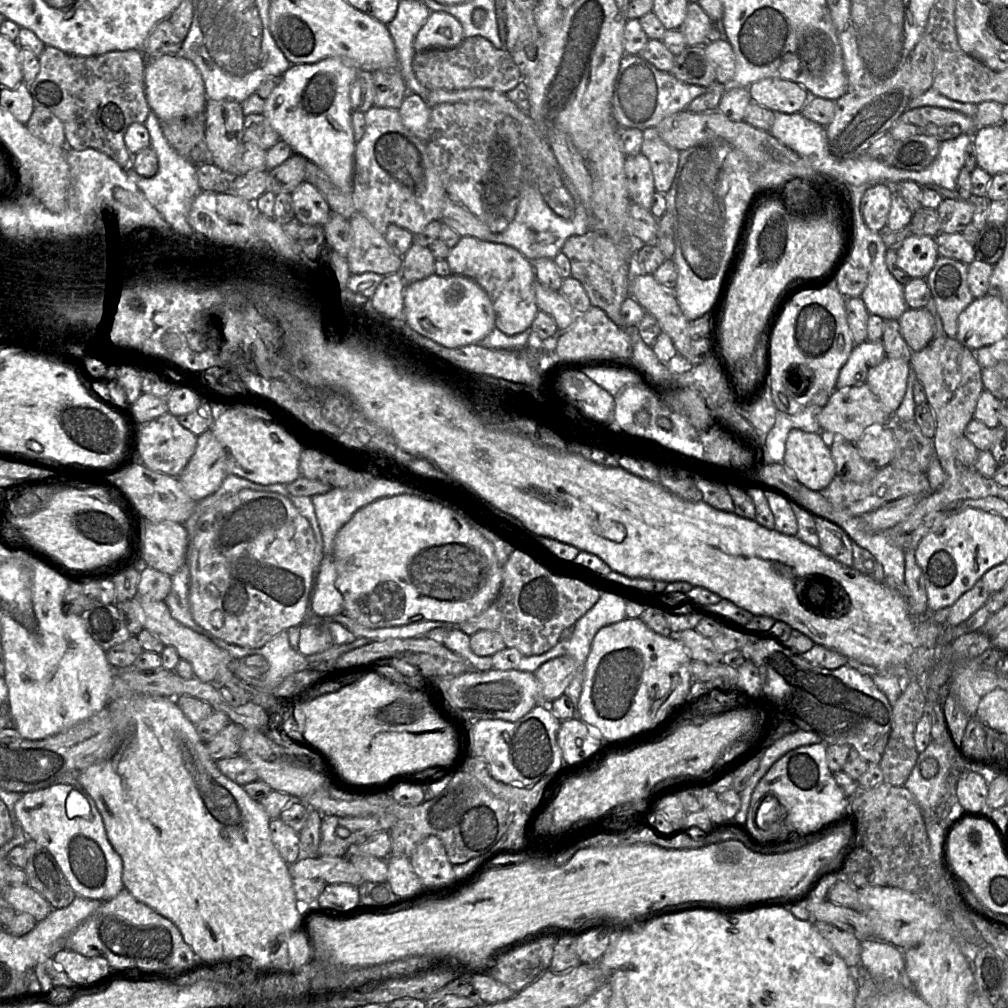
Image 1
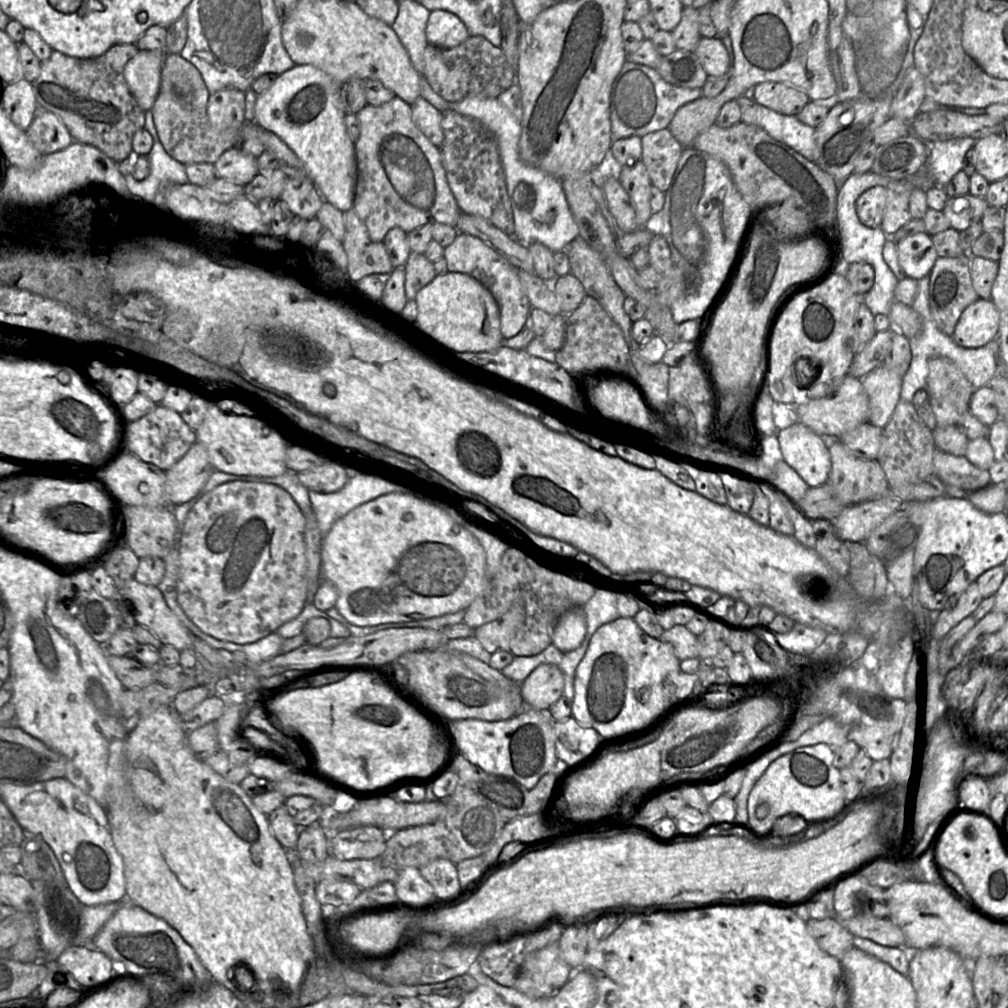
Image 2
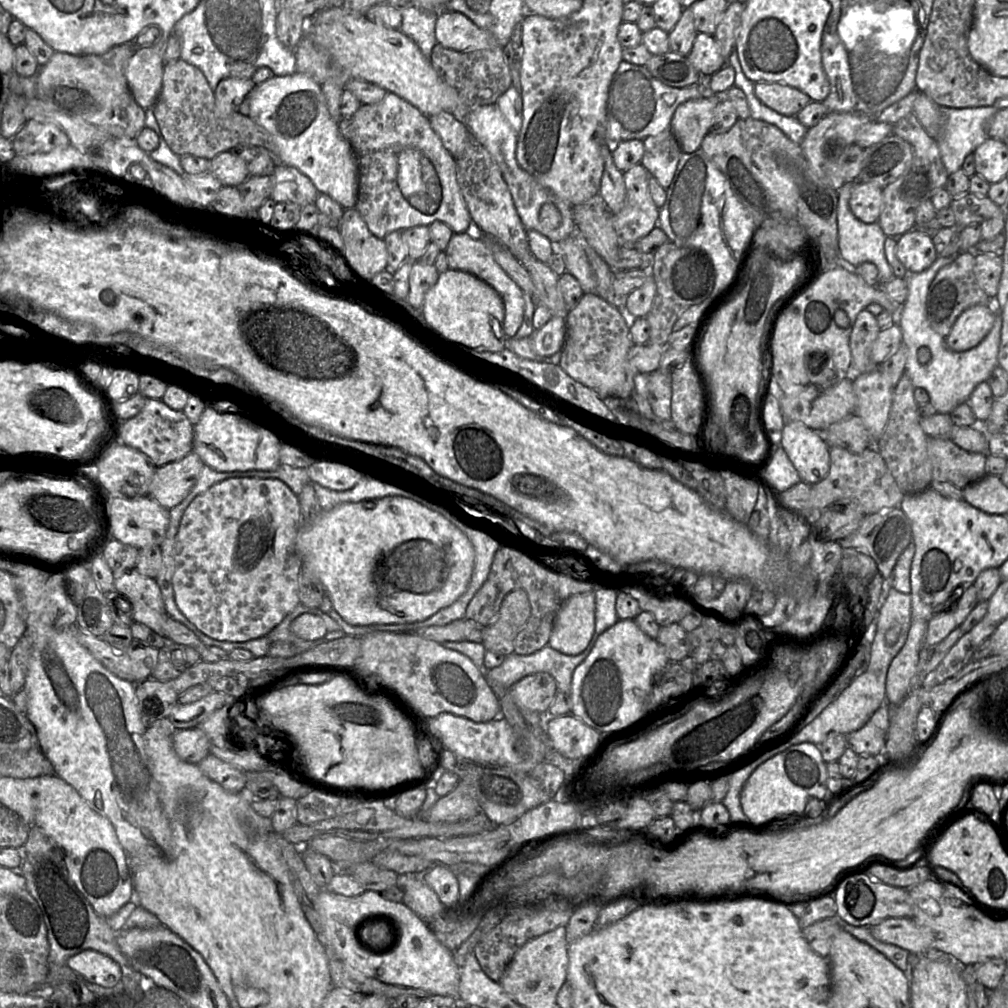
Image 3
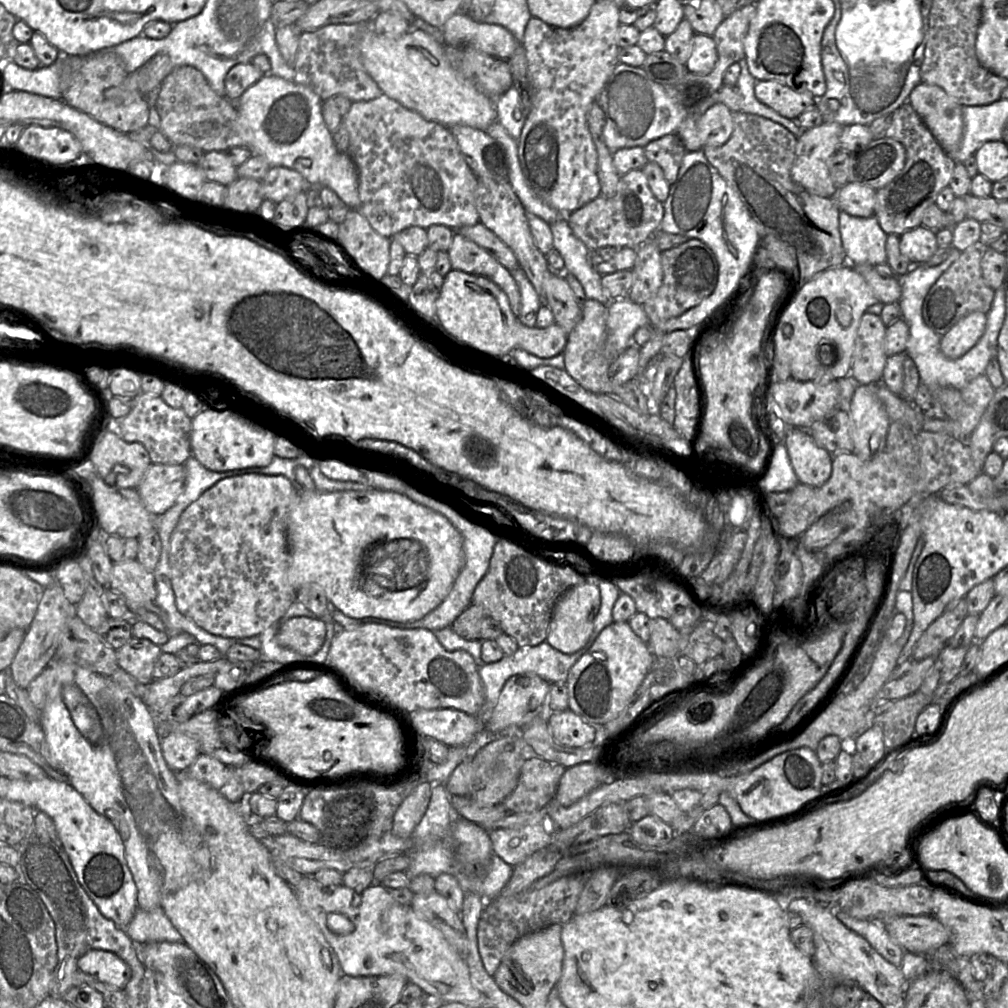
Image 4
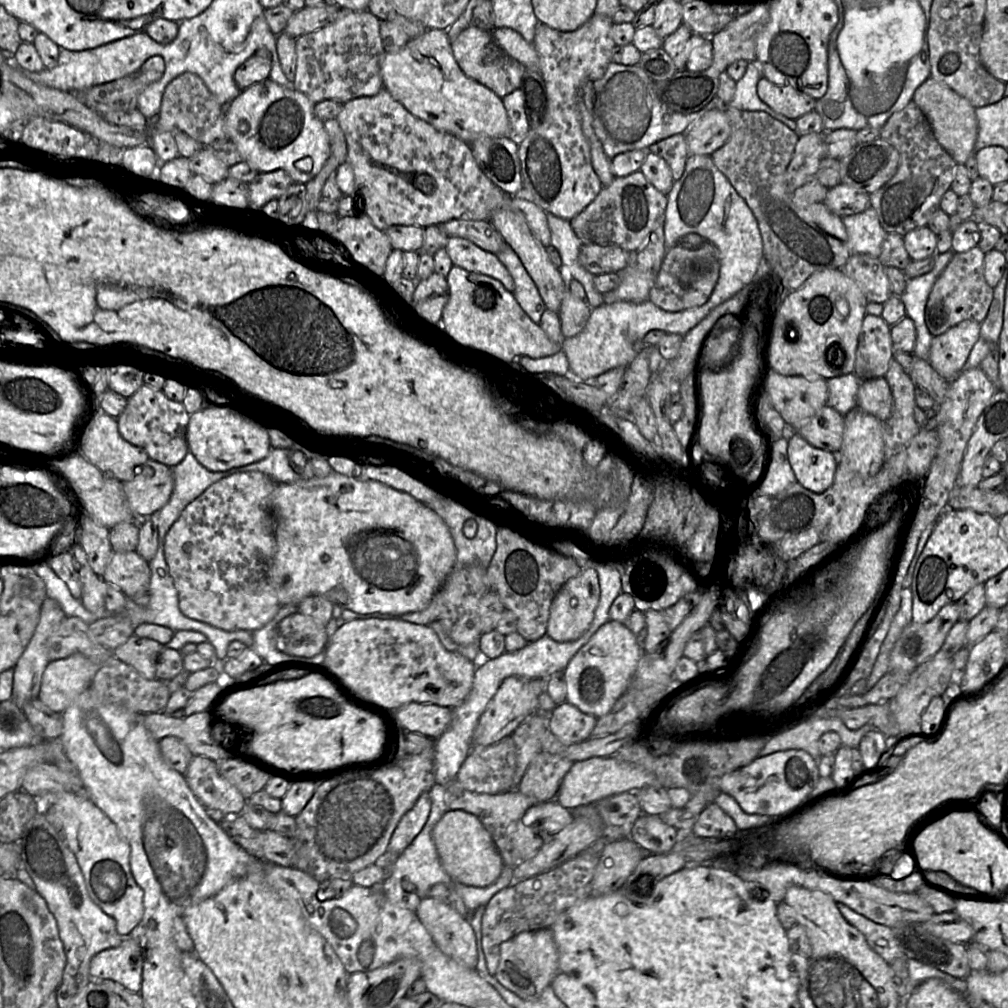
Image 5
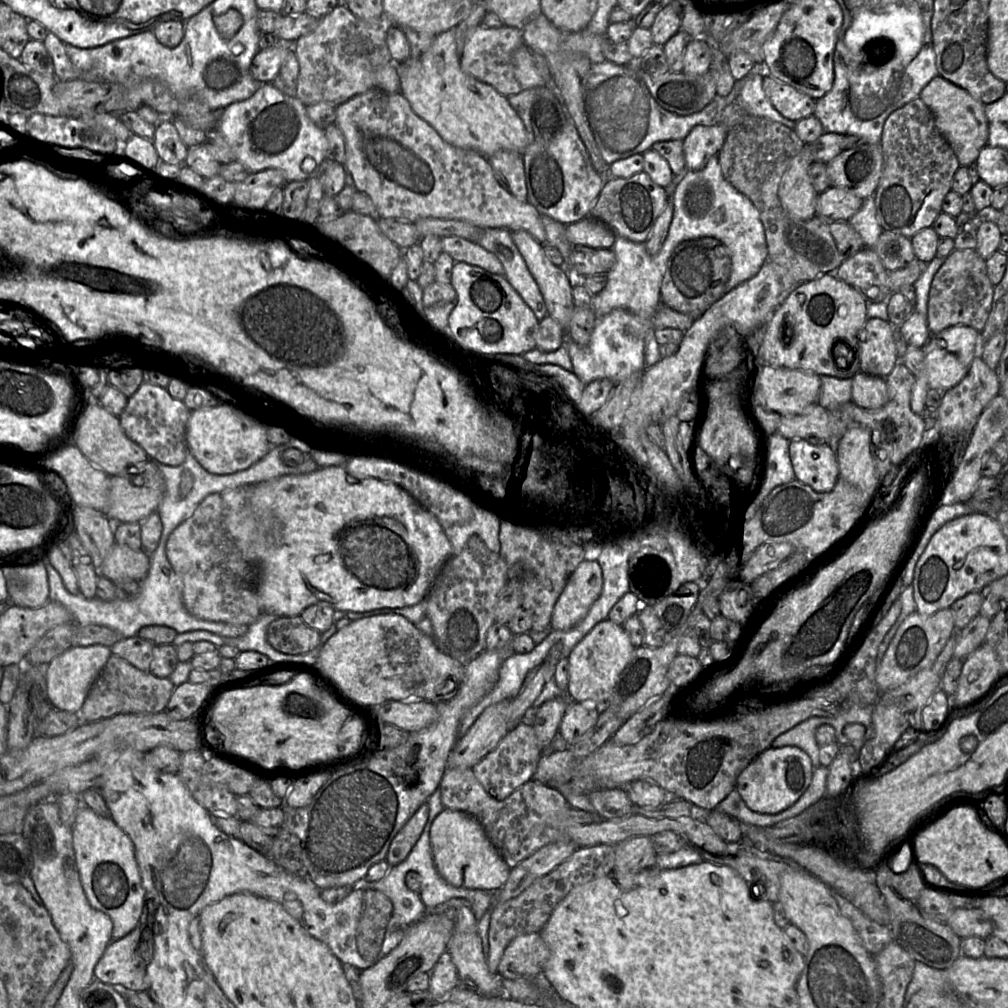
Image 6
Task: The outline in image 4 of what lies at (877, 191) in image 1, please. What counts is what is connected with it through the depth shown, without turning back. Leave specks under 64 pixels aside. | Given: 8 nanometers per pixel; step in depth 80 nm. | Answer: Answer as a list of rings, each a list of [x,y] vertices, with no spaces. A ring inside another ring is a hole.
[[[848,182],[836,190],[833,199],[840,211],[854,217],[868,218],[874,216],[876,191],[857,182]]]

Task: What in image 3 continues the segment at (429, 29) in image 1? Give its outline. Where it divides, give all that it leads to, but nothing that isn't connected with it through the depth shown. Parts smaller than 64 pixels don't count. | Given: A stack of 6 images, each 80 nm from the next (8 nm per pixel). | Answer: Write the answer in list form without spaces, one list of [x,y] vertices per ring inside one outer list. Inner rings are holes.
[[[443,10],[436,14],[437,43],[456,51],[474,51],[499,46],[495,36],[475,25],[460,12]]]

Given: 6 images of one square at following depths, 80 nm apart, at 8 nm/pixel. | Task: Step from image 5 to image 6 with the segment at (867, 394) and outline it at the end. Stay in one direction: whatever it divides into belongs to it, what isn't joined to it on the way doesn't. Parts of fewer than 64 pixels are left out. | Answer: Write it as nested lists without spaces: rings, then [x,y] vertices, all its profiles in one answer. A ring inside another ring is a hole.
[[[858,372],[852,378],[852,401],[864,409],[882,408],[888,401],[886,379]]]

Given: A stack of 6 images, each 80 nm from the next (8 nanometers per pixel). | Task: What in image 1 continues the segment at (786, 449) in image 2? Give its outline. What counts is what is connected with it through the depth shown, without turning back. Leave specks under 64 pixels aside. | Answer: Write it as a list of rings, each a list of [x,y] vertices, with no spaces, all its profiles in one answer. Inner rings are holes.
[[[791,430],[786,441],[784,465],[801,485],[816,492],[823,491],[836,476],[830,447],[818,433]]]

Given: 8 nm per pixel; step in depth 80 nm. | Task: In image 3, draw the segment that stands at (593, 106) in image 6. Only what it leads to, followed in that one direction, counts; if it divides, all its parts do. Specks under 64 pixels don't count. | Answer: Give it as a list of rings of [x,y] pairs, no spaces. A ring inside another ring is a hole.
[[[622,60],[608,90],[606,106],[608,141],[614,145],[627,140],[644,140],[670,129],[672,117],[679,105],[690,99],[715,94],[708,86],[709,77],[711,76],[701,75],[698,84],[675,88],[653,77],[645,65],[636,65]]]

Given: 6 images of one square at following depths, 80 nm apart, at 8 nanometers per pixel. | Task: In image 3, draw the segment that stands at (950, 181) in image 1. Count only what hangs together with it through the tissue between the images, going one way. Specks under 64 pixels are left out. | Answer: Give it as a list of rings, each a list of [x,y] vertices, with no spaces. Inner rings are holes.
[[[995,106],[974,107],[974,108],[951,108],[941,107],[941,114],[944,116],[944,132],[937,138],[937,144],[943,165],[948,175],[962,168],[965,157],[974,153],[988,137],[987,122],[997,113]]]

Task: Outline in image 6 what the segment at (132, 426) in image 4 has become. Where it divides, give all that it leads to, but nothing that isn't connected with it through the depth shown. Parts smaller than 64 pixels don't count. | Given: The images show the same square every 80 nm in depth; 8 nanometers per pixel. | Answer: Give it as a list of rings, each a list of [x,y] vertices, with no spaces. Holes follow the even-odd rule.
[[[144,381],[128,399],[119,421],[126,436],[143,448],[151,460],[179,466],[187,455],[186,431],[190,414],[183,401],[172,398],[166,389]]]

